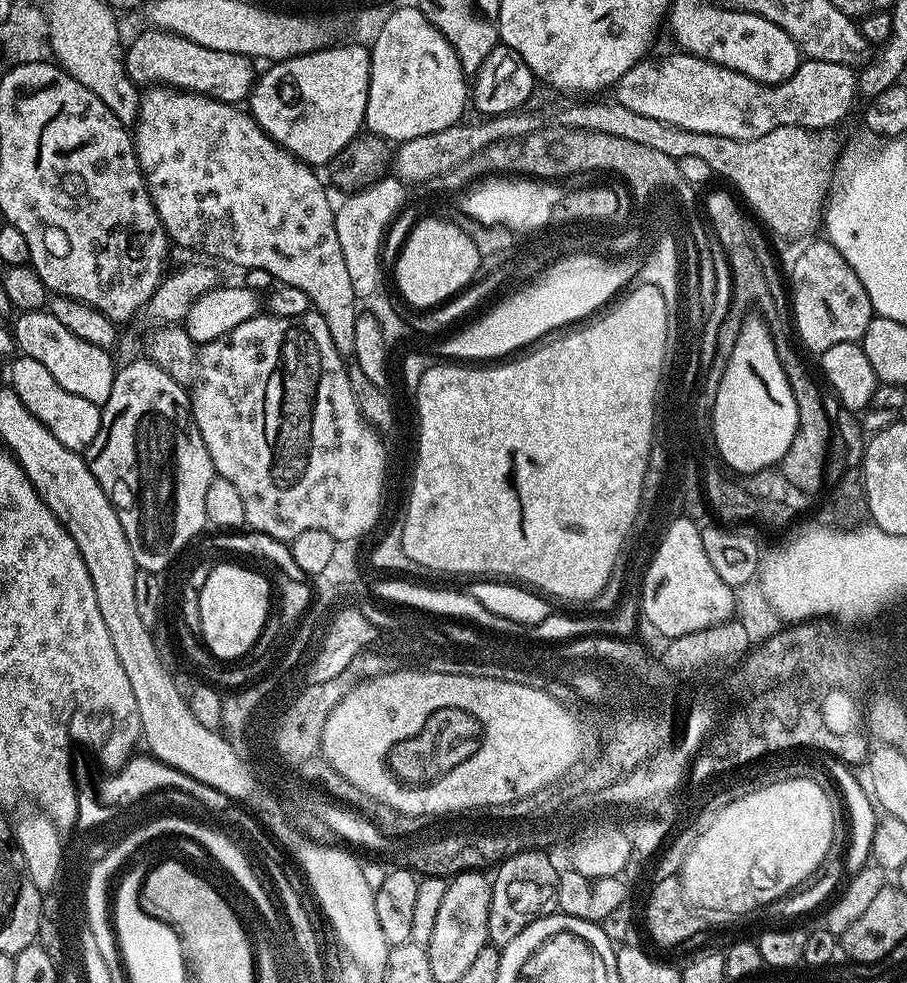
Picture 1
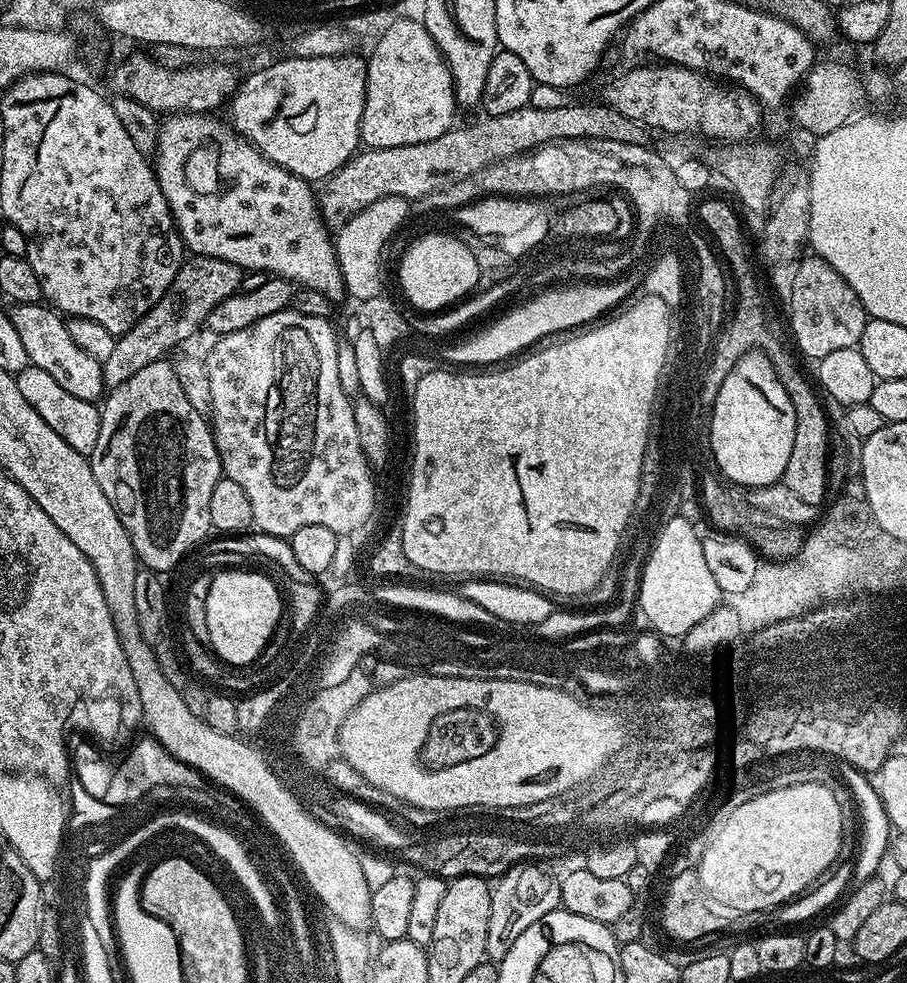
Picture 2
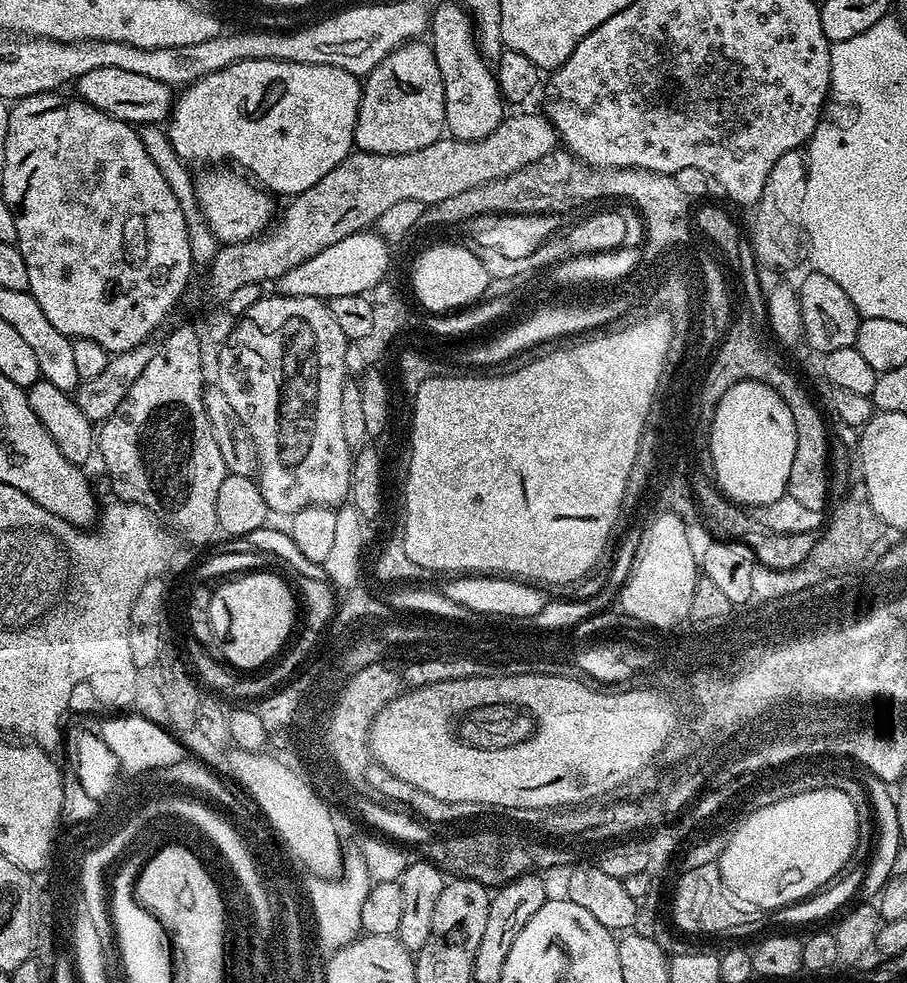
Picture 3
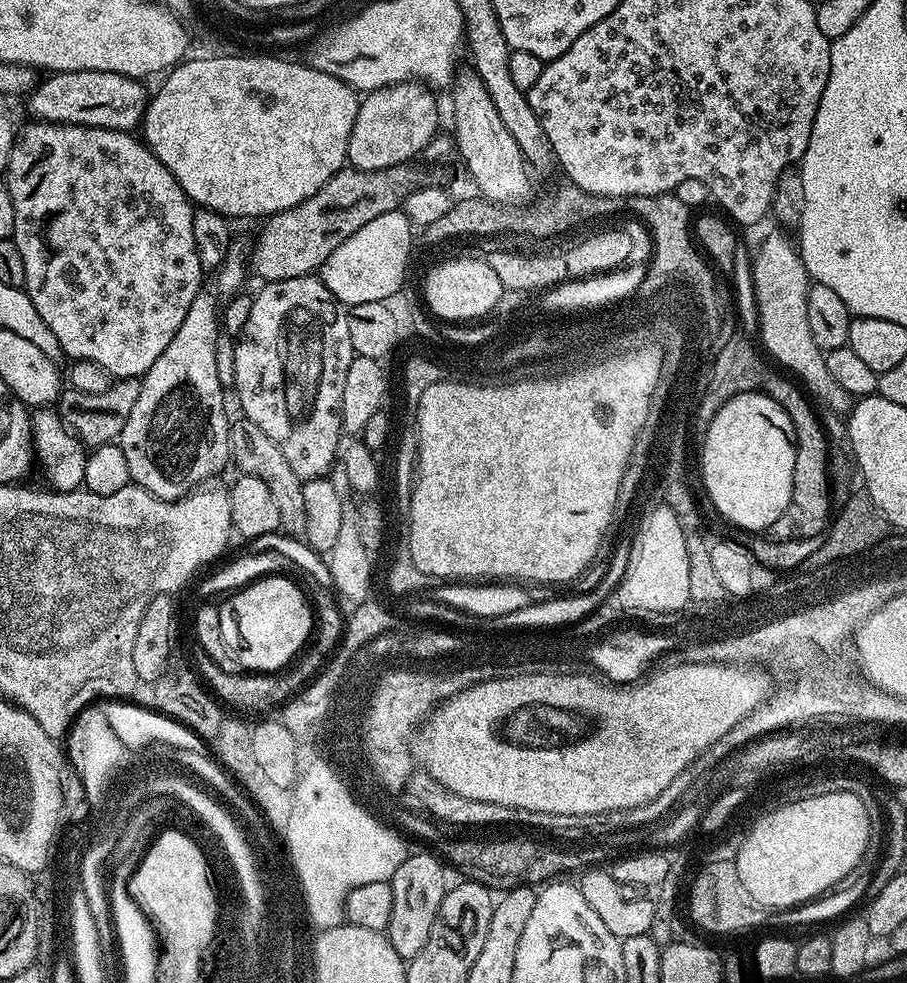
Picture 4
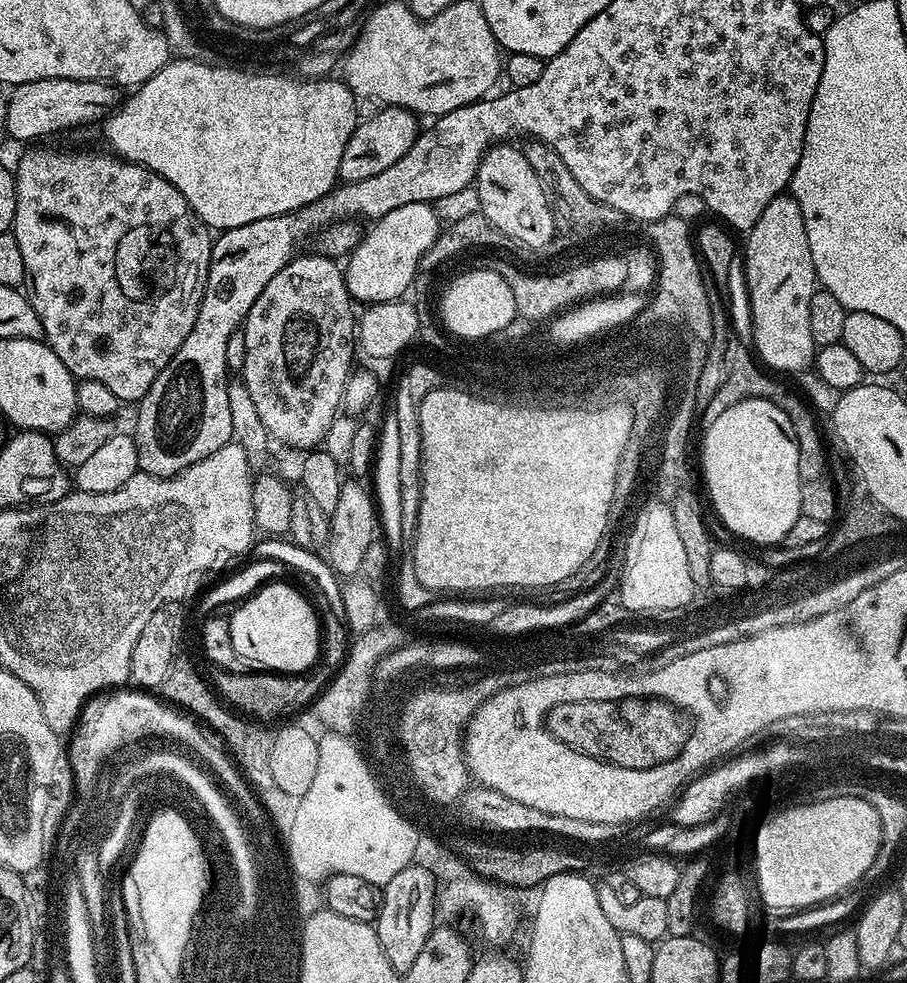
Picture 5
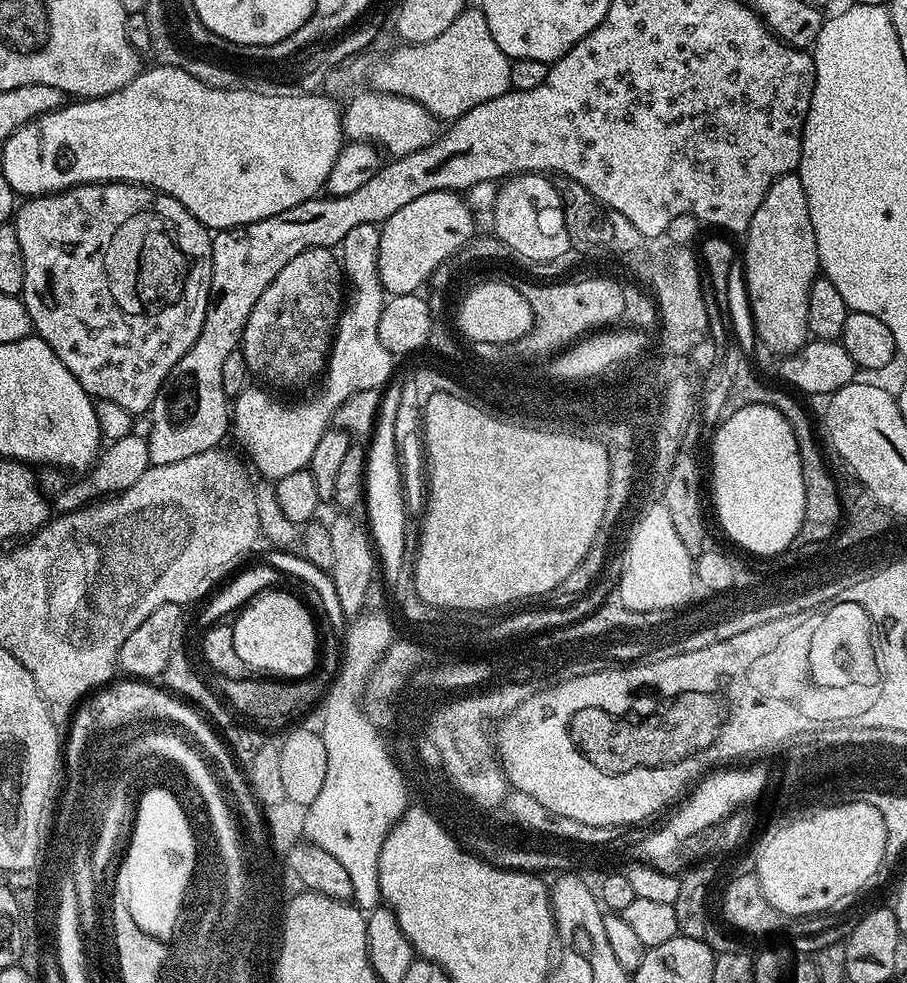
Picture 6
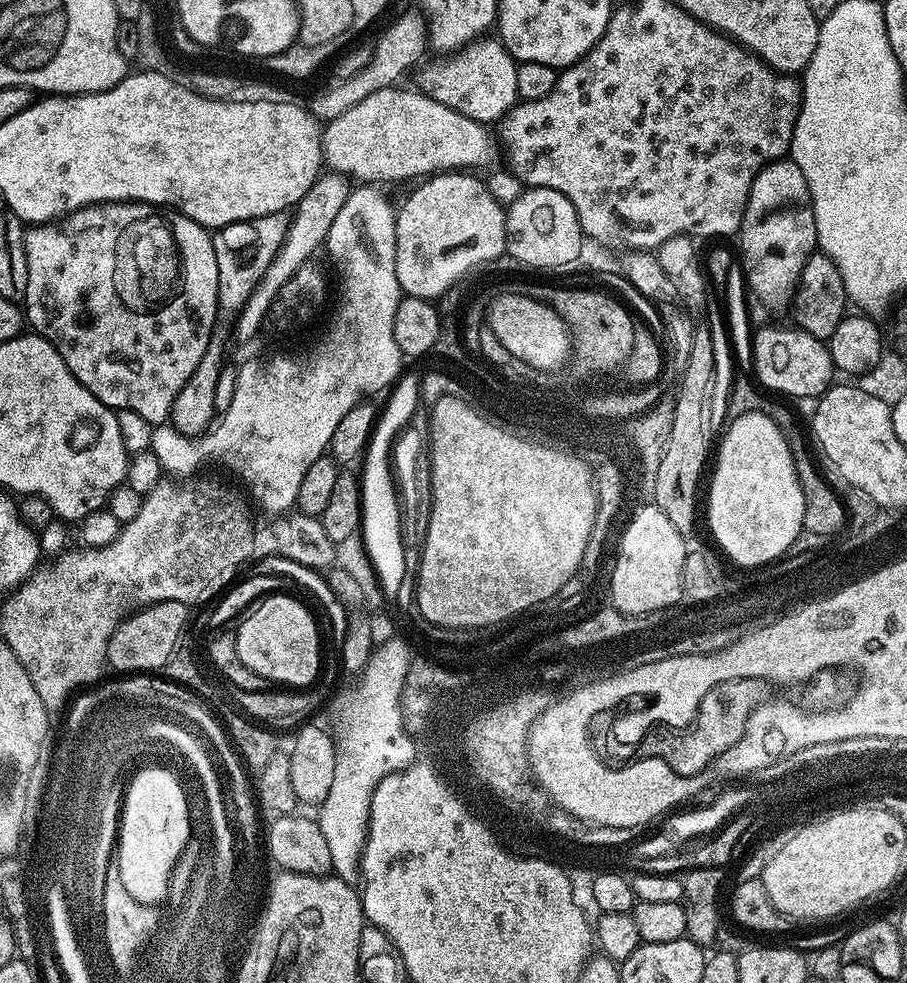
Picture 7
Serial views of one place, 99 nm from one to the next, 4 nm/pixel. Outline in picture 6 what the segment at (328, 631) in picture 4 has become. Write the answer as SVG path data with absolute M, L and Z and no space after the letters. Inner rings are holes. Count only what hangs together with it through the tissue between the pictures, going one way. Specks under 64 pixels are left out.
M331 636L325 644L323 641L320 650L320 669L315 671L311 681L308 680L275 680L272 678L244 678L232 679L224 676L218 676L214 682L215 687L224 693L223 699L227 705L237 714L244 715L249 721L268 722L276 726L286 724L296 718L305 717L324 696L323 691L316 691L314 685L318 685L322 690L325 689L338 673L341 663L342 648L337 637ZM338 639L338 642L337 640ZM323 668L323 669L322 669ZM317 702L317 703L316 703ZM240 713L240 714L239 714Z

